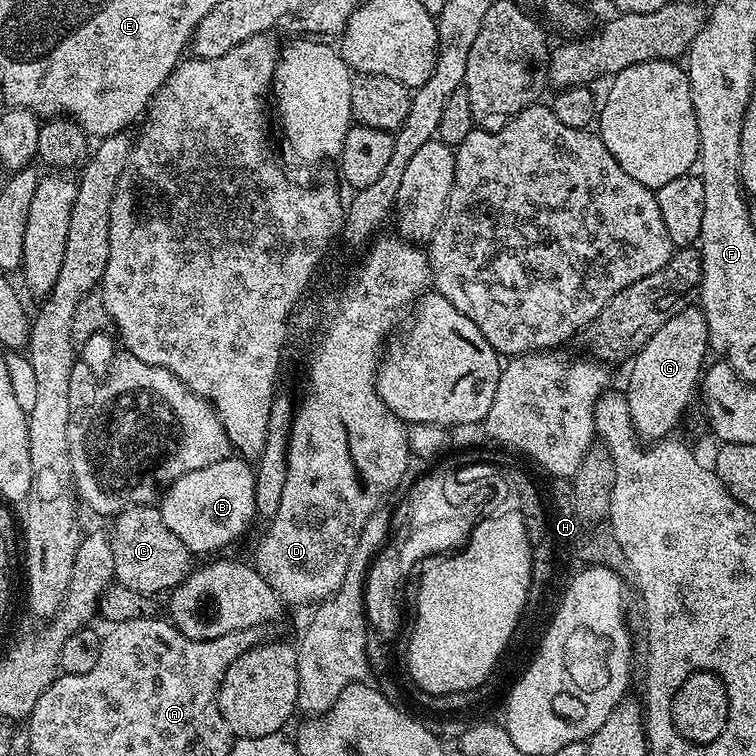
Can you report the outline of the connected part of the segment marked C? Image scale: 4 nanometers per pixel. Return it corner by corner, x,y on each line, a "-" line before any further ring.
143,504
137,508
128,508
120,512
111,524
115,583
119,587
141,594
168,594
194,571
194,554
184,545
182,538
178,538
178,534
174,534
174,530
162,522
159,507

